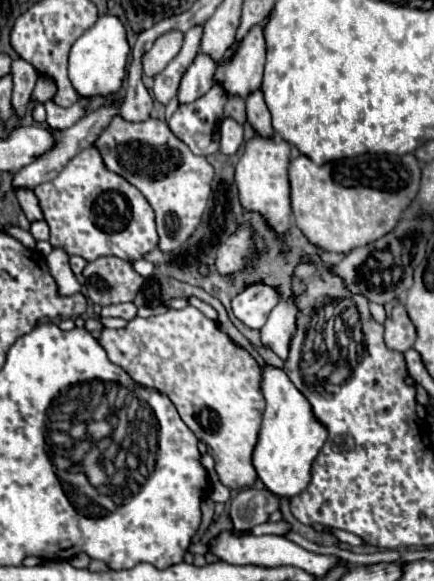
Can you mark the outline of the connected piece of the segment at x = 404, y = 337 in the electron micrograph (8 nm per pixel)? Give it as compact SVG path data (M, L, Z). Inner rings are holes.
M402 304L392 308L392 312L388 314L388 318L384 322L384 330L386 330L384 340L390 350L406 352L408 348L412 348L412 344L416 340L416 328L414 328L412 320L408 318L406 308Z

